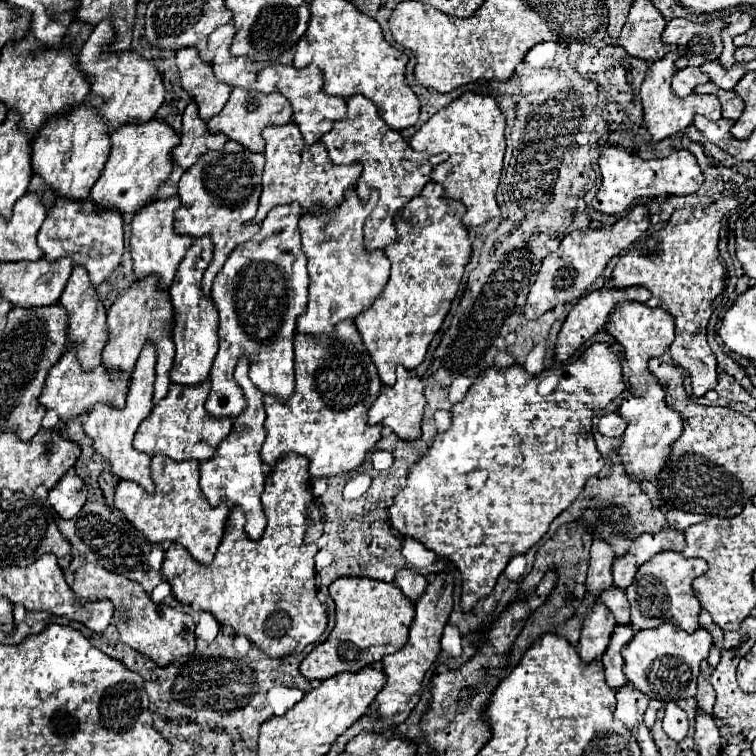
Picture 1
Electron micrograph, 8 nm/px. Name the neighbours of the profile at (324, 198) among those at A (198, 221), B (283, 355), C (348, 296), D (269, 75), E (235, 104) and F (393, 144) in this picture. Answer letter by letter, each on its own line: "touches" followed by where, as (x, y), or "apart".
A: touches (261, 188)
B: touches (284, 204)
C: touches (335, 207)
D: touches (302, 134)
E: touches (269, 125)
F: touches (348, 164)

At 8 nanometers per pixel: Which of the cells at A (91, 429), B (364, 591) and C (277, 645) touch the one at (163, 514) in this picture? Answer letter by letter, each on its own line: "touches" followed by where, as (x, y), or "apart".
A: touches (141, 485)
B: apart
C: touches (217, 547)

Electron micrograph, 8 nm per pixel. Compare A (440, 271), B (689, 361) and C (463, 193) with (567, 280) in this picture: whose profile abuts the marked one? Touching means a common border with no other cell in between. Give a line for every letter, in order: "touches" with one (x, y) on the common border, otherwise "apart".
A: apart
B: touches (633, 243)
C: apart

